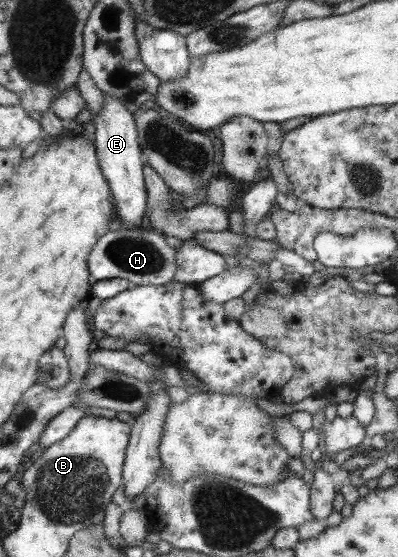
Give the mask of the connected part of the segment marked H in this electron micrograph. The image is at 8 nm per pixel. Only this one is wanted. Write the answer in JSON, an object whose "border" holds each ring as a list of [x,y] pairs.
{"border":[[[145,230],[108,231],[100,237],[88,255],[87,267],[90,269],[92,282],[104,279],[123,279],[130,285],[164,285],[174,277],[176,263],[174,263],[175,249],[169,247],[160,233]]]}

